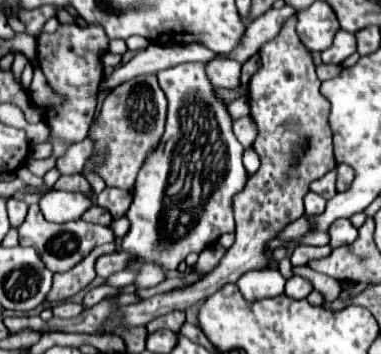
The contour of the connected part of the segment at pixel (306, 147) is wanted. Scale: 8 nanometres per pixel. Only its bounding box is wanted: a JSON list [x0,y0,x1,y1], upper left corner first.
[107,17,337,333]

